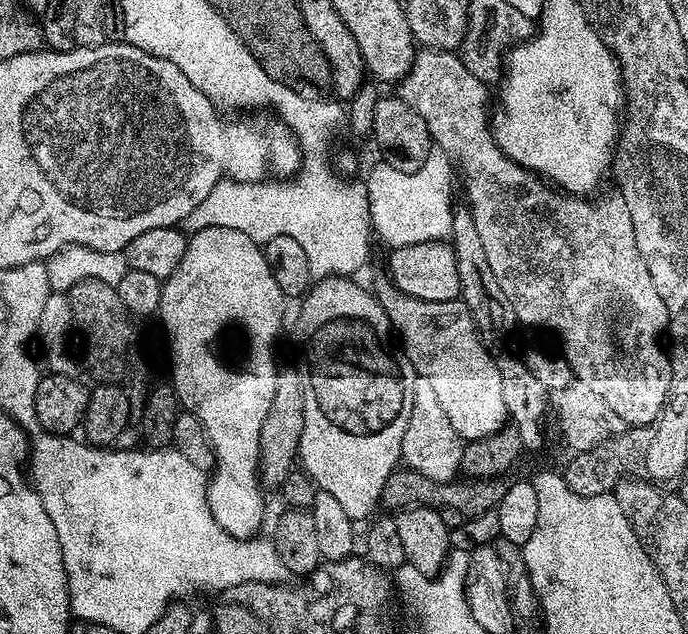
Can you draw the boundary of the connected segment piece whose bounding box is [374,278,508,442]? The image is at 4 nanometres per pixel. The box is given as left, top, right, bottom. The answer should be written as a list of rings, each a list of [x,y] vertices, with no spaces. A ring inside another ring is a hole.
[[[383,279],[384,280],[377,282],[376,288],[374,287],[374,295],[376,299],[380,301],[380,305],[386,310],[388,321],[392,323],[393,333],[398,337],[399,347],[402,349],[405,358],[412,364],[412,369],[416,372],[417,377],[419,377],[423,383],[429,384],[434,390],[434,394],[438,397],[438,403],[441,404],[446,418],[450,418],[450,426],[454,426],[454,430],[459,434],[460,439],[465,442],[469,440],[481,440],[490,434],[494,434],[499,428],[505,427],[506,421],[508,420],[508,411],[502,402],[502,378],[498,375],[498,366],[496,365],[493,353],[488,353],[491,351],[485,347],[481,337],[477,333],[476,323],[472,321],[472,315],[468,307],[466,307],[463,302],[457,302],[455,300],[451,300],[450,302],[426,302],[425,300],[419,300],[418,298],[407,296],[399,292],[399,290],[393,286],[391,279]]]

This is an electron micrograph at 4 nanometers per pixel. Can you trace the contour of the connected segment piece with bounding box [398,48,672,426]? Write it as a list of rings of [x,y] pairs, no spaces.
[[[420,48],[412,59],[407,74],[398,82],[398,95],[426,122],[426,130],[430,130],[432,143],[448,155],[448,159],[453,161],[455,167],[464,175],[464,192],[468,195],[466,206],[474,218],[474,226],[478,229],[478,235],[482,242],[482,247],[486,250],[486,259],[490,261],[490,270],[494,270],[494,278],[498,278],[498,286],[502,286],[502,294],[510,302],[514,310],[517,321],[522,325],[529,324],[532,328],[549,328],[554,335],[560,339],[559,355],[570,366],[573,377],[579,383],[590,386],[604,401],[610,405],[610,410],[622,418],[625,425],[639,426],[654,422],[662,410],[662,406],[668,397],[670,390],[670,378],[672,377],[672,365],[667,351],[660,349],[660,331],[667,329],[670,324],[670,313],[661,296],[654,290],[653,279],[646,268],[642,256],[638,252],[637,239],[634,238],[634,222],[630,222],[630,206],[626,206],[626,198],[621,196],[619,191],[612,190],[609,196],[604,196],[601,200],[592,201],[592,198],[573,196],[569,193],[557,190],[549,186],[535,172],[528,171],[520,164],[515,164],[512,159],[504,154],[504,151],[496,144],[492,136],[490,127],[490,107],[488,108],[489,85],[484,84],[460,61],[459,55],[455,51],[443,52],[433,48]]]

